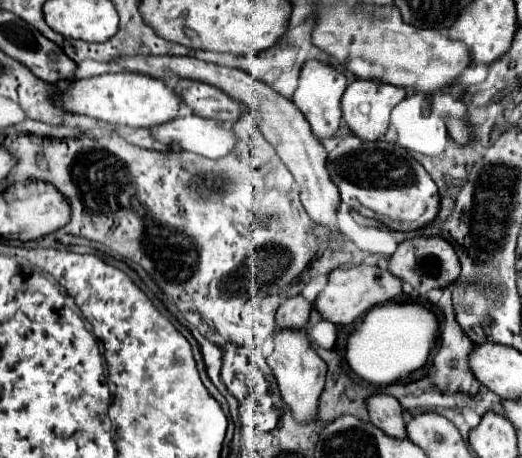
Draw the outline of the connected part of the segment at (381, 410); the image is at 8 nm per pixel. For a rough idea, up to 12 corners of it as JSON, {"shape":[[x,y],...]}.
{"shape":[[374,393],[366,399],[370,421],[390,437],[406,437],[396,397]]}

